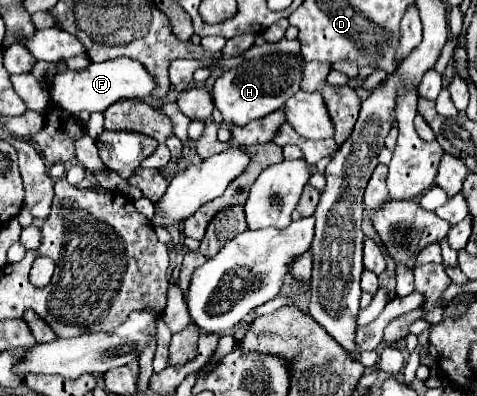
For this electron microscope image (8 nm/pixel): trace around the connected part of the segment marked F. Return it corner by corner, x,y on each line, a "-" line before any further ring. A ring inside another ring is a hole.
117,57
117,59
109,59
103,63
91,63
87,69
83,71
67,71
67,73
59,73
49,81
49,93
53,103
61,105
63,109
67,109
69,113
77,115
81,111
105,111
109,105
123,101
123,99
133,99
133,101
141,101
141,99
149,99
153,97
153,91
157,89
157,83
153,79
153,75
149,75
149,71
145,71
145,67
141,63
137,63
135,59
129,57

